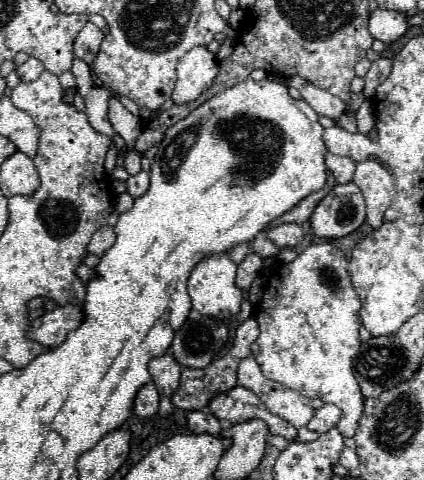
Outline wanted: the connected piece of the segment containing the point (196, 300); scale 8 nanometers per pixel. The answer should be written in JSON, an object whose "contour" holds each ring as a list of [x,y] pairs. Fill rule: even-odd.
{"contour":[[[212,253],[200,259],[188,277],[188,293],[192,299],[192,309],[208,317],[228,317],[230,313],[236,315],[240,311],[242,291],[234,285],[234,277],[236,277],[236,263],[230,261],[224,253]]]}

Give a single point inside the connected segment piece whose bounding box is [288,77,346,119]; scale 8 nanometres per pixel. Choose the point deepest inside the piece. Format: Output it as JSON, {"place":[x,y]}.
{"place":[324,103]}

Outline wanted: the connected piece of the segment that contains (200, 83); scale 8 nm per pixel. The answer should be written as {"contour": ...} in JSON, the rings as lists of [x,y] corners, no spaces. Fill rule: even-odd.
{"contour":[[[194,47],[178,61],[176,73],[178,81],[172,91],[172,101],[174,105],[190,103],[198,99],[218,75],[216,55],[212,55],[206,47]]]}

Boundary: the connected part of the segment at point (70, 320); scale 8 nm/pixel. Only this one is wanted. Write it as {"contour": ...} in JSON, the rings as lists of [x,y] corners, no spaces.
{"contour":[[[80,305],[56,307],[54,311],[48,311],[46,315],[34,319],[28,337],[46,347],[58,347],[64,343],[70,331],[82,325],[82,321],[84,321],[84,311]]]}

